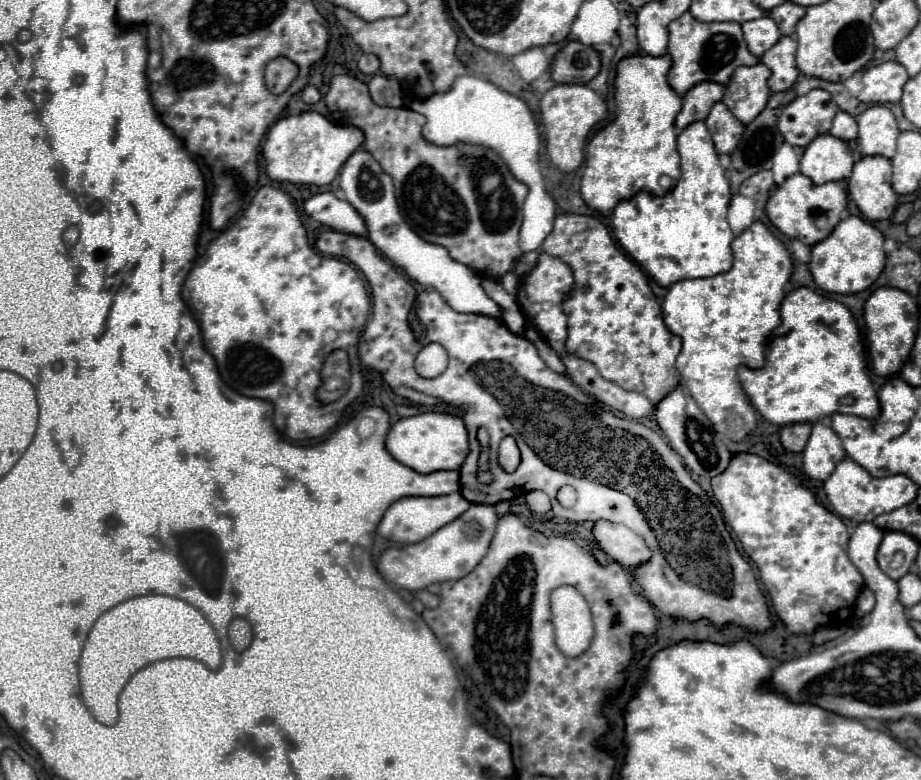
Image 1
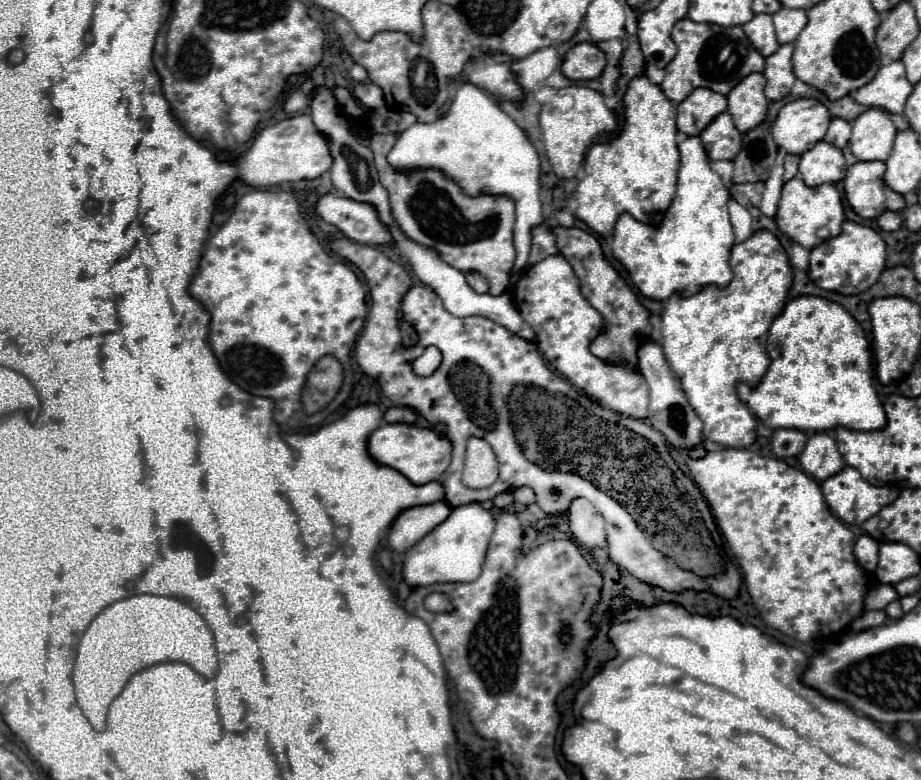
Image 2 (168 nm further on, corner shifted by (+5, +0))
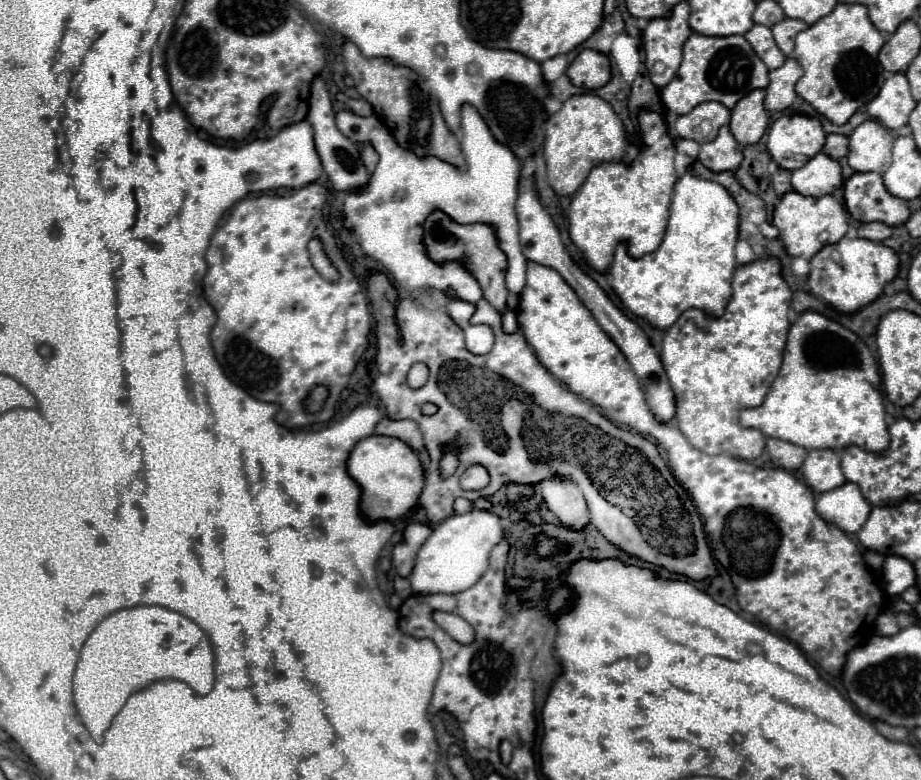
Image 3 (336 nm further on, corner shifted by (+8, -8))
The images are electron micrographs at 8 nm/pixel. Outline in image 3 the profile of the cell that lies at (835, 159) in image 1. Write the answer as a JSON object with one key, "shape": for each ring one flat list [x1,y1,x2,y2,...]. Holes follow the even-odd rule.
{"shape":[[820,152,802,168,792,172,792,186,802,196,826,196,842,186,842,168,828,154]]}

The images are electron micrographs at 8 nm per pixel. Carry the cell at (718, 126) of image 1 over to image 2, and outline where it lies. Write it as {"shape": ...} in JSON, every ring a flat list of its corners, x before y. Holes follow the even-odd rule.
{"shape":[[723,112,703,132,701,142,709,160,733,160,741,152,741,132,735,128,733,118]]}

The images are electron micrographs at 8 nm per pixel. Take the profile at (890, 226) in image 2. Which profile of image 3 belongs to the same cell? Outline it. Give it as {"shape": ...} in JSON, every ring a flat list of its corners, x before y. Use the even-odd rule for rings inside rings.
{"shape":[[870,222,870,224,862,224,860,230,858,230,858,236,860,238,866,238,866,240,874,240,874,242,882,242,886,238,890,238,894,232,892,226,886,226,882,222]]}

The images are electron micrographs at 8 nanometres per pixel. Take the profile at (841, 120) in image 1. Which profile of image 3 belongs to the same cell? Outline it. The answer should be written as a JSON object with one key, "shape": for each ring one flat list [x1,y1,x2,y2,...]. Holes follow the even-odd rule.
{"shape":[[828,134,822,152,828,154,830,158,834,158,834,160,844,158,848,154,848,138,842,136,842,134]]}

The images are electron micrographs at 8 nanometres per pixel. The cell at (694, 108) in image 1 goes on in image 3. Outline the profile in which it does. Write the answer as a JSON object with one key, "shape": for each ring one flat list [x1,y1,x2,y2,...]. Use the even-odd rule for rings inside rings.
{"shape":[[702,102,688,114,678,116,674,128,680,138,694,140,698,144,714,140,718,128,730,122,730,110,720,102]]}

